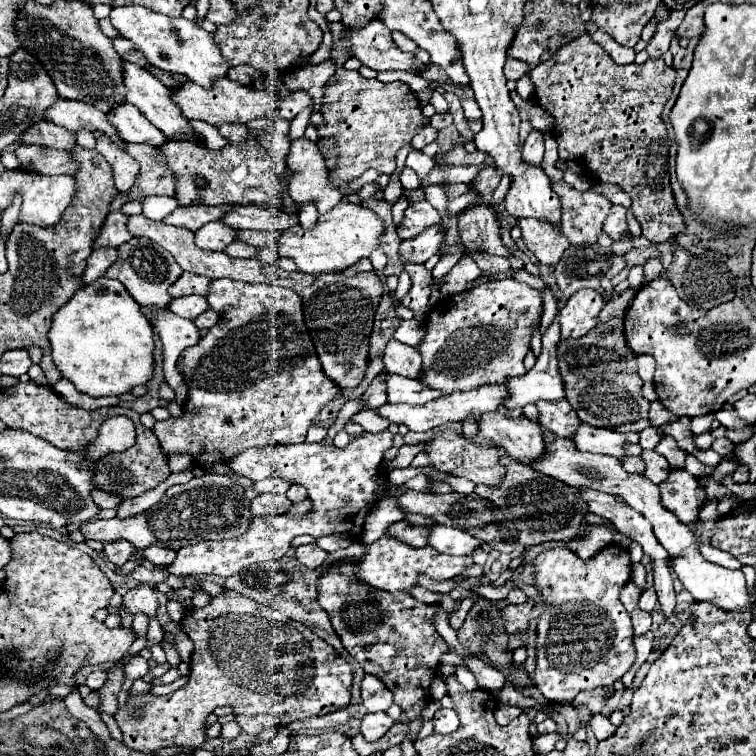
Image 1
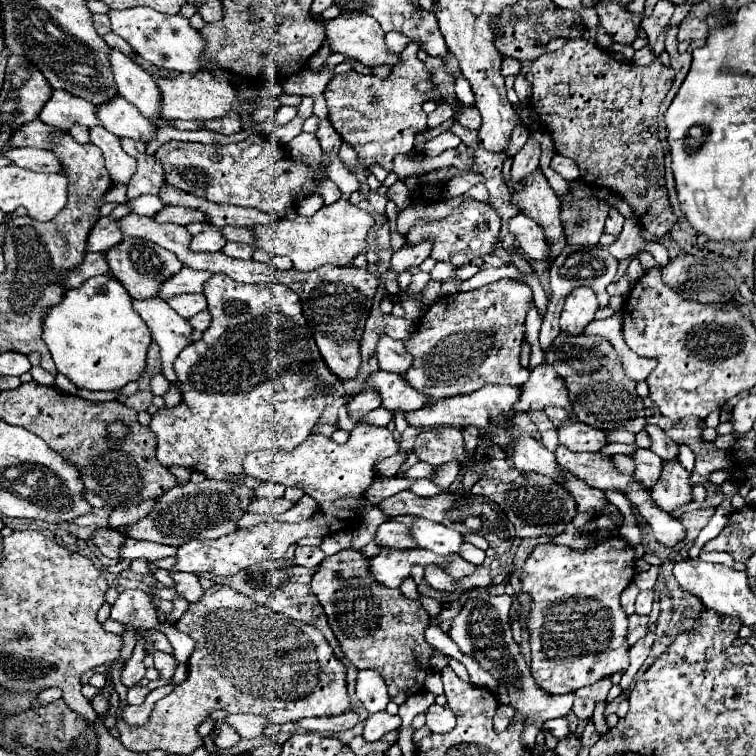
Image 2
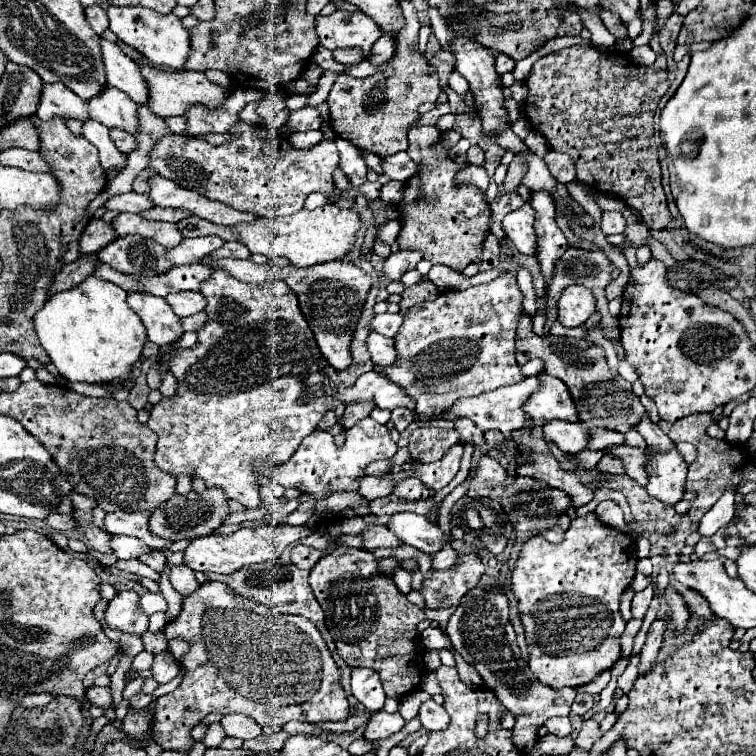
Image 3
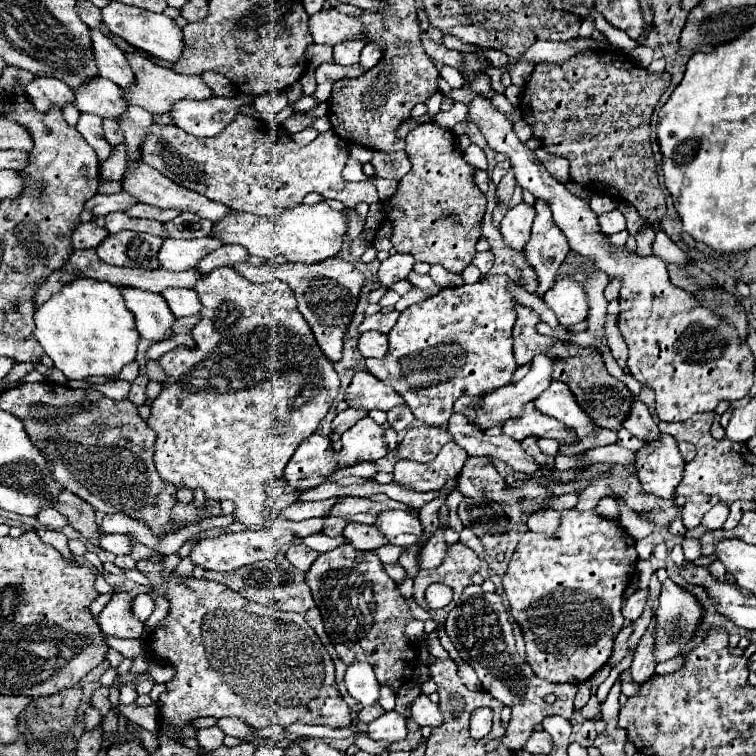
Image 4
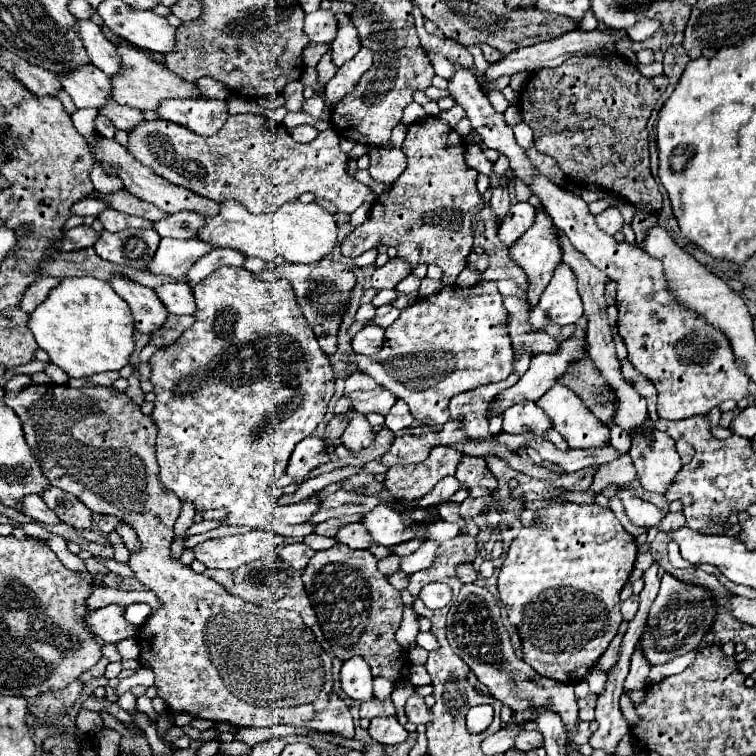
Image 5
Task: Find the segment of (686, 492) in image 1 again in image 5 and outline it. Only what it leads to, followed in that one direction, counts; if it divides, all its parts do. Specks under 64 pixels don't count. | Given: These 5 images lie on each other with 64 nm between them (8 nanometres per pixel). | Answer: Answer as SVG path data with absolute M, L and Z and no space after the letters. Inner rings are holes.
M654 422L644 424L644 432L632 436L630 456L640 472L640 484L648 492L666 494L674 482L682 460L676 452L676 442L666 434L654 428Z

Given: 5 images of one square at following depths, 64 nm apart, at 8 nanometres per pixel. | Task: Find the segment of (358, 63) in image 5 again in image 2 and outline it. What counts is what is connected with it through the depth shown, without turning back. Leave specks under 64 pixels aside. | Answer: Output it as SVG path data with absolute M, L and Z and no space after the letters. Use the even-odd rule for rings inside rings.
M388 32L386 40L388 40L388 46L392 46L392 50L396 50L396 52L402 52L410 44L410 38L406 38L400 32Z

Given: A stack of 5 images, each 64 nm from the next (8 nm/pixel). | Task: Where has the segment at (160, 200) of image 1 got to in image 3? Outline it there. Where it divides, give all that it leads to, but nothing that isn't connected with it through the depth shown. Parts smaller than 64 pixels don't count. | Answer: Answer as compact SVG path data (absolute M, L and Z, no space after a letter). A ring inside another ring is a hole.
M128 192L122 196L114 196L106 202L108 210L118 210L118 212L142 212L148 208L154 208L154 202L150 200L150 196L146 194L136 194L136 192Z

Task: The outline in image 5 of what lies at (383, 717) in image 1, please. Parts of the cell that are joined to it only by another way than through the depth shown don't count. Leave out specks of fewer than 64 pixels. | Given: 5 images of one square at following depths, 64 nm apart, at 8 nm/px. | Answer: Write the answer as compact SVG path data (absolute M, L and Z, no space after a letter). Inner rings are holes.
M386 716L386 718L374 718L370 720L368 728L370 736L380 742L380 744L400 744L406 740L408 730L398 722L396 716Z

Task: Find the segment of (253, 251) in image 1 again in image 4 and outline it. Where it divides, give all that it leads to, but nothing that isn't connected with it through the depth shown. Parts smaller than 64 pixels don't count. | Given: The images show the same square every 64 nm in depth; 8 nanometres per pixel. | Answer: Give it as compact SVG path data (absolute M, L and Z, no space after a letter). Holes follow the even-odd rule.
M224 244L218 250L214 250L208 256L204 256L196 268L200 268L204 274L208 274L214 268L220 268L224 264L234 266L234 264L244 262L244 260L248 260L248 252L244 248L240 248L238 244Z

